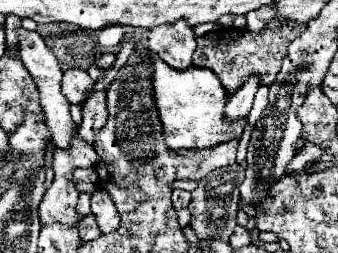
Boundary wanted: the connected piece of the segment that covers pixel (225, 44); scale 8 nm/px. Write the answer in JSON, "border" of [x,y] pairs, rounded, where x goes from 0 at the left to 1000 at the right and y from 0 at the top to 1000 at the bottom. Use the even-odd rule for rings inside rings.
{"border":[[[814,67],[784,99],[784,115],[749,130],[737,115],[695,115],[695,107],[648,107],[630,130],[583,146],[583,194],[571,209],[571,257],[630,273],[648,304],[654,336],[678,375],[689,375],[719,328],[737,289],[772,289],[772,336],[802,336],[831,273],[831,241],[843,233],[849,186],[867,154],[879,154],[902,123],[896,91]]]}

